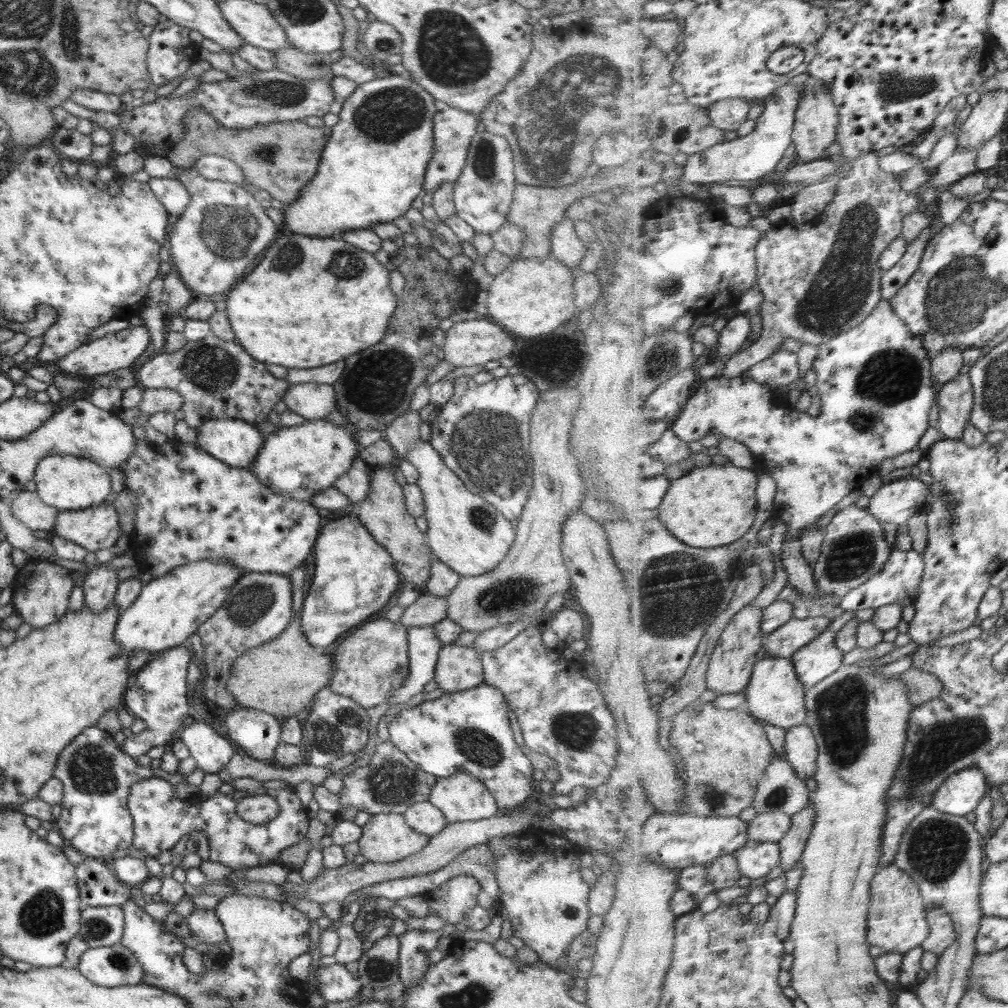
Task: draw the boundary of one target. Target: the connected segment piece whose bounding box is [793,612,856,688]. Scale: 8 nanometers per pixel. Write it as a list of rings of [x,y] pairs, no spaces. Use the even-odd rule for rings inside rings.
[[[846,612],[812,644],[796,652],[793,657],[796,671],[805,686],[816,687],[816,684],[821,684],[822,680],[826,680],[842,668],[845,653],[838,648],[837,639],[845,626],[854,619],[856,619],[854,612]]]

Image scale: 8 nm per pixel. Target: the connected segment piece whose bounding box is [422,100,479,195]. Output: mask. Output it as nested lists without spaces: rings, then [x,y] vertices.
[[[440,100],[435,101],[436,112],[433,119],[434,143],[432,143],[432,159],[426,167],[424,187],[426,194],[433,195],[442,184],[456,184],[462,173],[470,149],[472,138],[479,127],[478,116],[458,108],[454,108]]]

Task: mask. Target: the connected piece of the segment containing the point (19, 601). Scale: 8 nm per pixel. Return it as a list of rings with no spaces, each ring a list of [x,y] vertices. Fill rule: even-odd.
[[[29,558],[28,562],[17,571],[13,588],[12,605],[24,623],[33,630],[50,626],[58,622],[68,612],[69,596],[75,586],[75,573],[47,560]]]

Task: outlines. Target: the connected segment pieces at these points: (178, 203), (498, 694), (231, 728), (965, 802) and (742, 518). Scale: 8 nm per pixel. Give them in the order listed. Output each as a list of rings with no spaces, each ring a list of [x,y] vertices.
[[[151,178],[147,183],[156,196],[156,199],[164,205],[164,208],[174,218],[177,217],[188,204],[190,204],[190,193],[179,182],[173,178]]]
[[[483,683],[402,709],[387,729],[390,742],[418,768],[442,778],[459,772],[475,776],[492,793],[499,810],[508,812],[537,796],[534,768],[514,739],[508,711],[503,692]]]
[[[242,707],[224,717],[228,737],[250,758],[273,763],[281,740],[281,723],[276,715]]]
[[[978,767],[958,772],[936,792],[932,805],[953,815],[972,814],[989,794],[986,780],[987,774]]]
[[[728,462],[725,465],[712,464],[691,470],[686,476],[672,480],[672,486],[661,506],[654,513],[680,540],[698,548],[716,548],[738,543],[751,530],[759,515],[758,490],[760,473],[751,468],[744,468]]]

